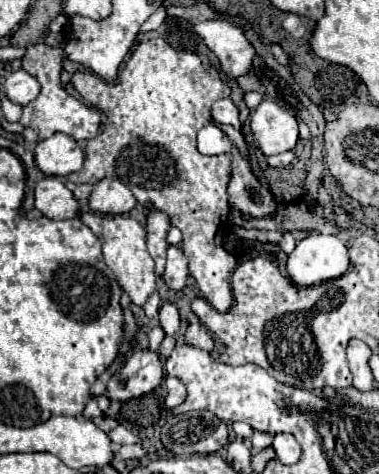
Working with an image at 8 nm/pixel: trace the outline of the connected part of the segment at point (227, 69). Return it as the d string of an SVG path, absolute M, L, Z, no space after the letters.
M202 21L194 31L204 39L208 49L218 57L220 69L228 79L246 75L256 55L254 47L246 41L244 31L228 21Z

